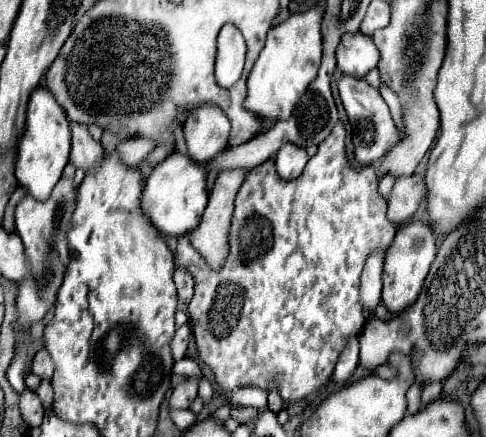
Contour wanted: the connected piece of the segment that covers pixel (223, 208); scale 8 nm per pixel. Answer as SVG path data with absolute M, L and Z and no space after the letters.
M231 168L231 170L225 170L225 172L219 172L217 180L215 180L215 186L211 190L211 196L209 196L209 204L203 212L203 218L199 222L199 226L195 230L189 232L189 238L191 238L191 244L199 250L199 254L209 262L211 268L219 268L223 266L223 258L227 256L227 230L229 230L229 224L231 224L231 214L233 214L233 200L235 200L235 194L239 192L243 180L245 180L245 170L243 168Z

